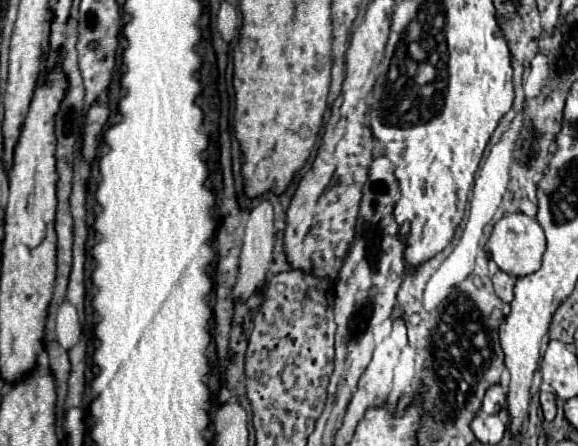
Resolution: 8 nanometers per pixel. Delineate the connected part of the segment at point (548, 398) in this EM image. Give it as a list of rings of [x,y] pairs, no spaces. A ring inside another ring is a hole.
[[[541,393],[541,409],[543,409],[543,417],[545,421],[553,421],[557,407],[555,407],[555,395],[553,393]]]

